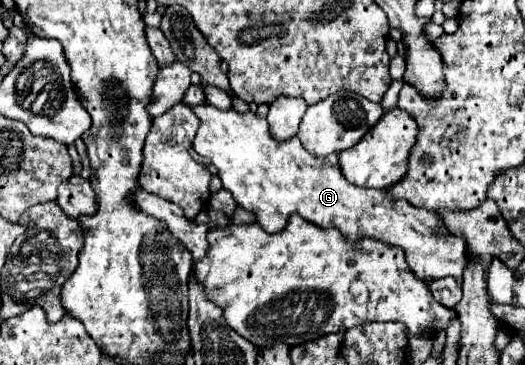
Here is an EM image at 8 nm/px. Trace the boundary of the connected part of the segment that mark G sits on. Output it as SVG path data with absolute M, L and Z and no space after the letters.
M199 103L193 107L193 113L199 117L193 149L201 157L211 159L219 169L223 187L233 195L239 207L255 215L257 223L267 233L281 231L289 215L299 213L319 227L341 229L351 241L371 237L399 245L405 251L405 261L421 279L457 277L457 281L463 281L467 263L465 241L457 235L435 235L435 227L443 221L433 211L417 209L403 199L391 199L385 189L357 189L357 185L343 177L339 155L315 157L303 149L297 137L275 141L269 133L267 119L251 111L221 111L209 103Z

